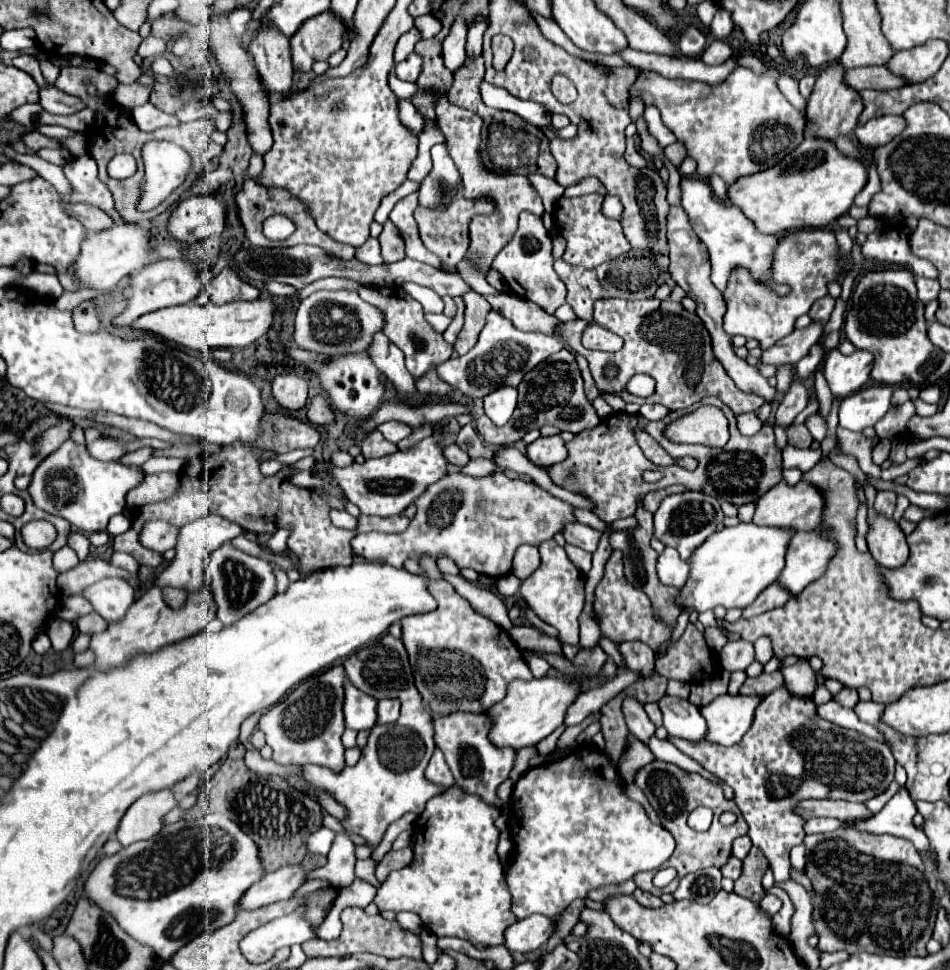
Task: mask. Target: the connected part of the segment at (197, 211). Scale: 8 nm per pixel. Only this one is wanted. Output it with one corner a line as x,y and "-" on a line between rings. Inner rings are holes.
191,196
167,220
169,236
181,244
199,242
225,228
225,204
217,196

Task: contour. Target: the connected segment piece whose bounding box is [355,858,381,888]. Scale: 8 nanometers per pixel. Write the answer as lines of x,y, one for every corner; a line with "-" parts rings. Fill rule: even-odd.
367,858
367,860
357,860
357,862
355,862
355,874
357,874
359,878
367,880
367,882
375,886
375,888
379,888
381,883
375,878
375,876
373,876
375,866
377,866
377,862
375,862
373,858

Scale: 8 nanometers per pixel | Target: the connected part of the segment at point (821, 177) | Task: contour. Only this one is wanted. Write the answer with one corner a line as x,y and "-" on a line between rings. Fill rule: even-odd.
807,136
781,164
759,174
737,178
727,188
729,204
737,206
761,234
785,234
801,228
825,228
853,206
853,198
867,182
867,168
839,154
833,142

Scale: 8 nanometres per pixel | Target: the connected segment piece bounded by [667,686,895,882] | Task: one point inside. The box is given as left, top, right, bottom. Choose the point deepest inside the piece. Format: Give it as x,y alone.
788,755

